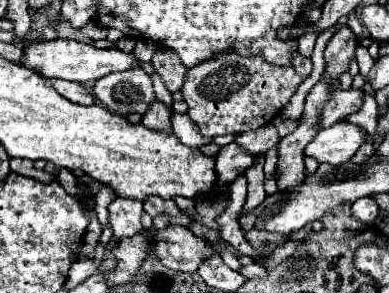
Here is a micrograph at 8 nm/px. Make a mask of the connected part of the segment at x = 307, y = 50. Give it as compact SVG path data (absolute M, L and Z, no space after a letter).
M309 33L302 35L298 40L298 52L302 54L302 56L306 56L306 58L310 58L312 51L314 49L317 33Z

